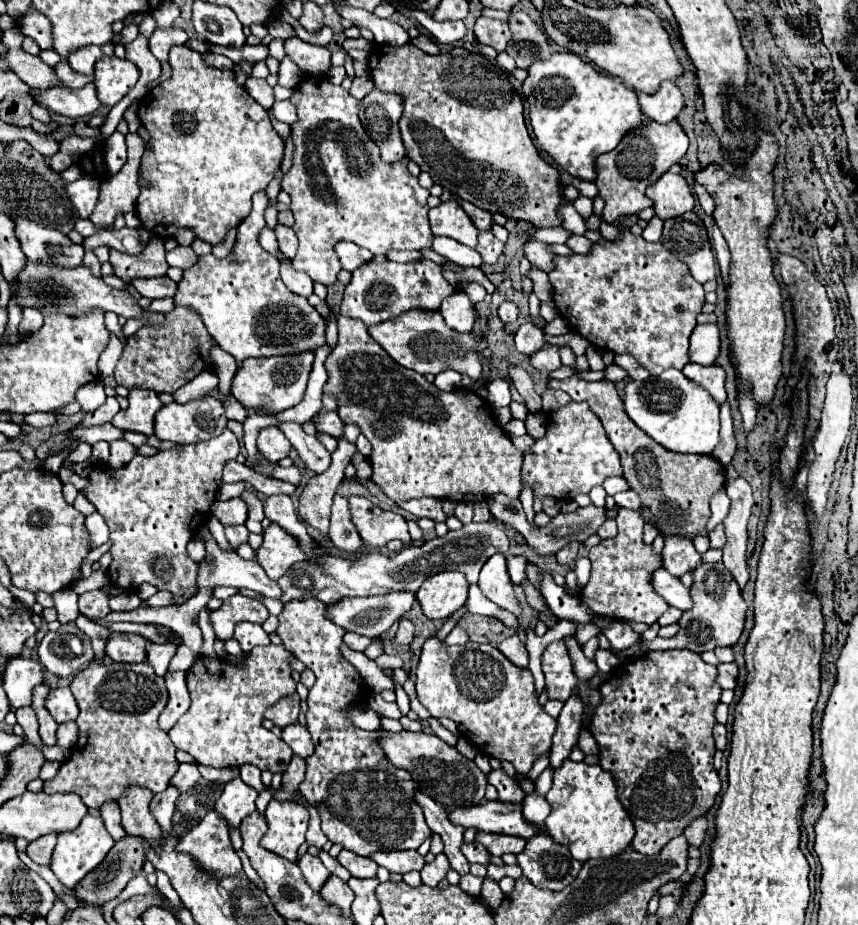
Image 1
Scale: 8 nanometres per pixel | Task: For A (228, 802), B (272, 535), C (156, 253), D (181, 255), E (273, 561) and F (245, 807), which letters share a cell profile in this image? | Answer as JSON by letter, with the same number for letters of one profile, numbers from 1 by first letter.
{"A":1,"B":2,"C":3,"D":4,"E":2,"F":1}

